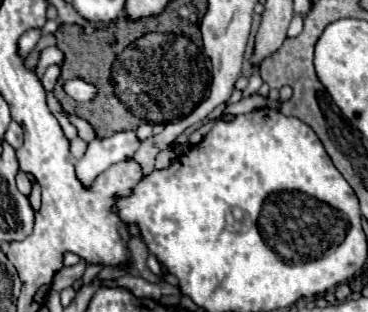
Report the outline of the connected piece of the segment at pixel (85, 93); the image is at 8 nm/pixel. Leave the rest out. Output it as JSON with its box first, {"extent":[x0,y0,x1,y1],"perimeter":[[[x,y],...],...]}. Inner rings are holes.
{"extent":[63,79,97,102],"perimeter":[[[72,79],[63,83],[63,89],[69,97],[77,99],[80,102],[87,102],[95,97],[97,89],[94,85],[85,83],[82,79]]]}

